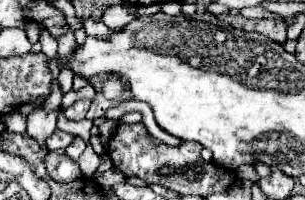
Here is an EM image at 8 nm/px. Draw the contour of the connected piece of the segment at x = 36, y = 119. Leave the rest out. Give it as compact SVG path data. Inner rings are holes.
M34 107L30 113L28 113L28 135L34 137L40 145L44 145L46 137L54 133L56 129L56 121L58 121L58 111L42 111L42 107Z

